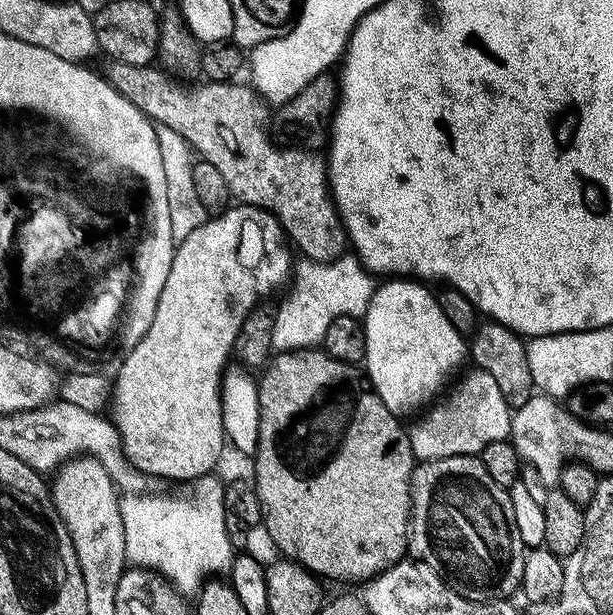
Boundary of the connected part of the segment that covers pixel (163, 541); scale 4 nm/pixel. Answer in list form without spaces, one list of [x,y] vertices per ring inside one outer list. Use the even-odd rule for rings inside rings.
[[[207,477],[196,487],[199,487],[195,491],[199,498],[196,503],[175,499],[171,491],[135,489],[120,492],[115,497],[117,517],[125,532],[128,564],[162,575],[184,597],[194,596],[212,577],[230,572],[233,558],[233,548],[225,529],[221,483],[215,477]]]

